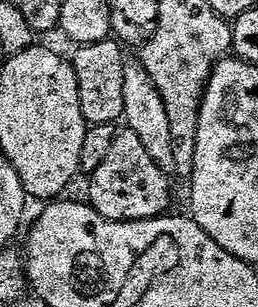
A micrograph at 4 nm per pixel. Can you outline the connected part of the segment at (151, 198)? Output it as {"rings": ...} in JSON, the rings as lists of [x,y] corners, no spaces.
{"rings":[[[129,139],[125,145],[112,145],[104,162],[92,173],[92,186],[88,189],[87,200],[100,216],[108,221],[149,221],[163,217],[169,212],[168,204],[172,201],[172,189],[164,178],[161,166],[152,160],[150,154],[135,140]]]}

